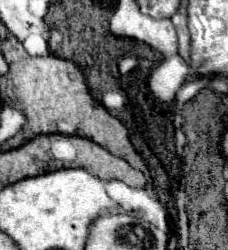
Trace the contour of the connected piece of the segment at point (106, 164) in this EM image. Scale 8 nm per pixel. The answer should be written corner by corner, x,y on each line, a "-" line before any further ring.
75,137
75,139
79,139
79,153
77,159
69,163
69,167
81,167
103,181
119,179
129,187
145,187
145,175
133,169
127,161
111,155
107,149
103,149
101,145
89,139
83,137

